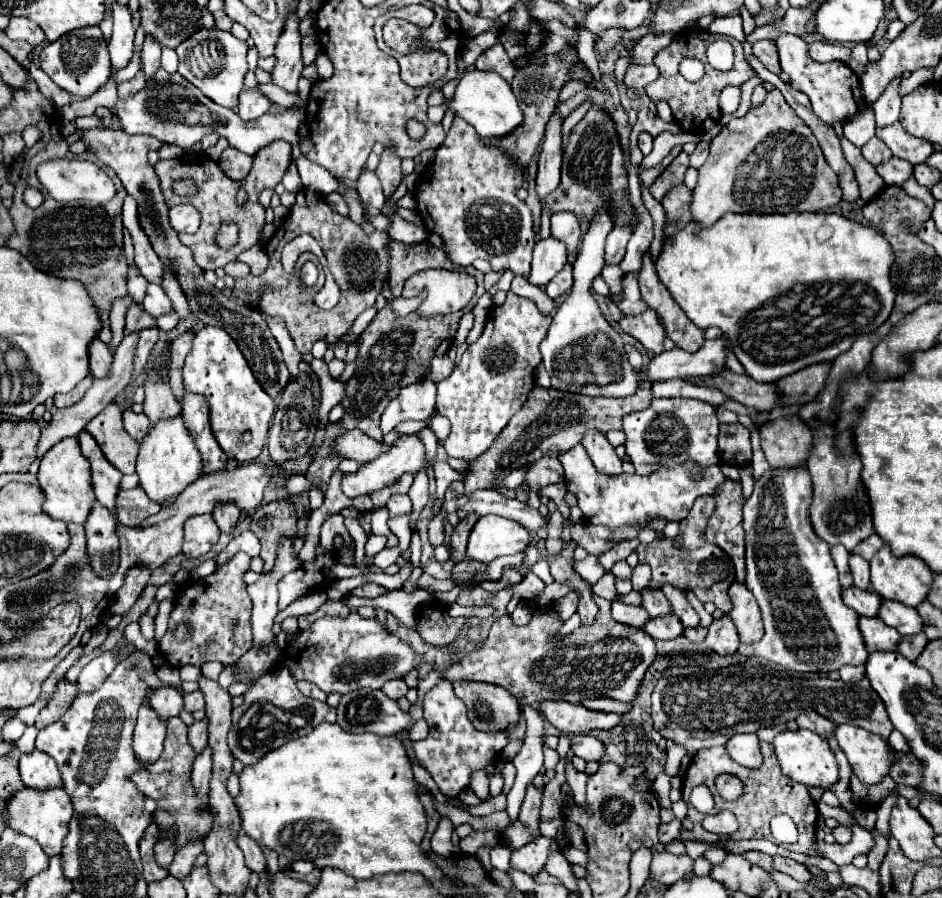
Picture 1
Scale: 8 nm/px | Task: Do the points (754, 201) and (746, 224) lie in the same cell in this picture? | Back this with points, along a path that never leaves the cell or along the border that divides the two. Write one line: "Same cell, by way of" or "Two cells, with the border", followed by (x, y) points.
Two cells, with the border (691, 222), (695, 223), (695, 232), (697, 233), (703, 228), (714, 226), (724, 215), (730, 213), (786, 214), (791, 212), (825, 212), (832, 210)

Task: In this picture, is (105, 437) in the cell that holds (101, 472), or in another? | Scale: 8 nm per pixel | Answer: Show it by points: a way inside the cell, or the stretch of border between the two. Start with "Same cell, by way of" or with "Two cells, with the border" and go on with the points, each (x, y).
Two cells, with the border (85, 430), (94, 437), (107, 462), (110, 462), (111, 466), (116, 467), (123, 475)

